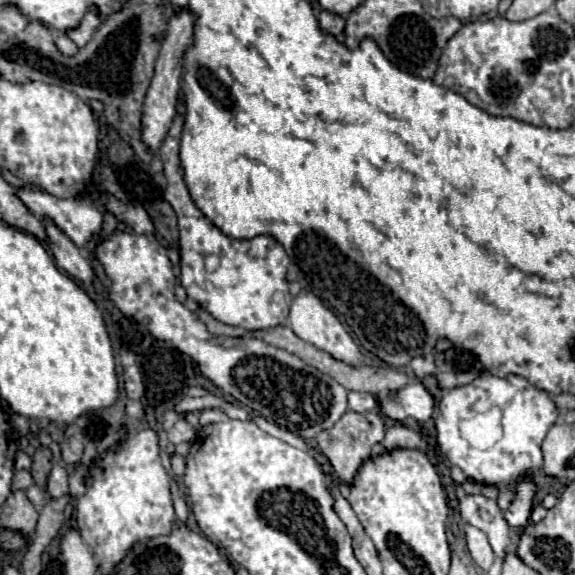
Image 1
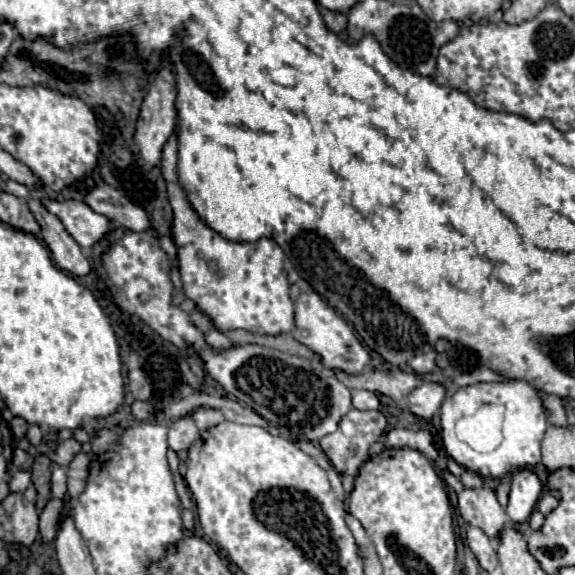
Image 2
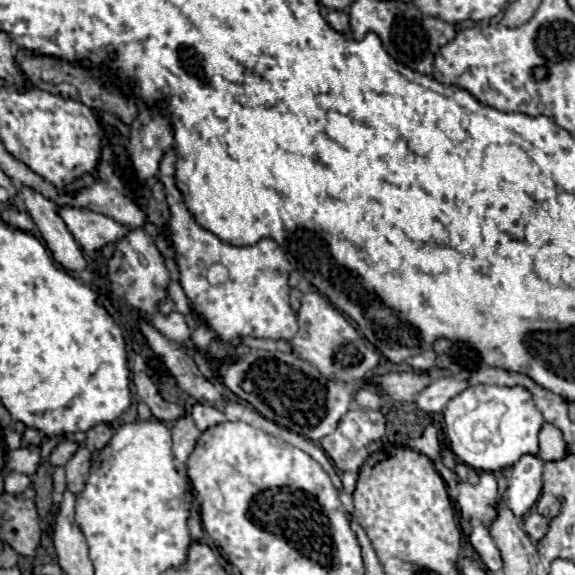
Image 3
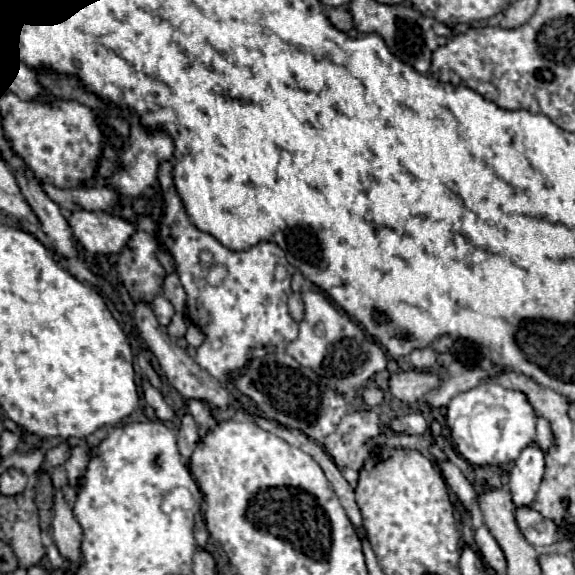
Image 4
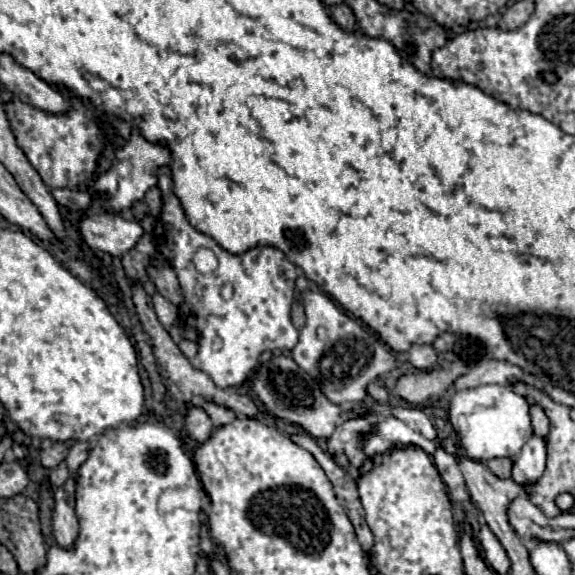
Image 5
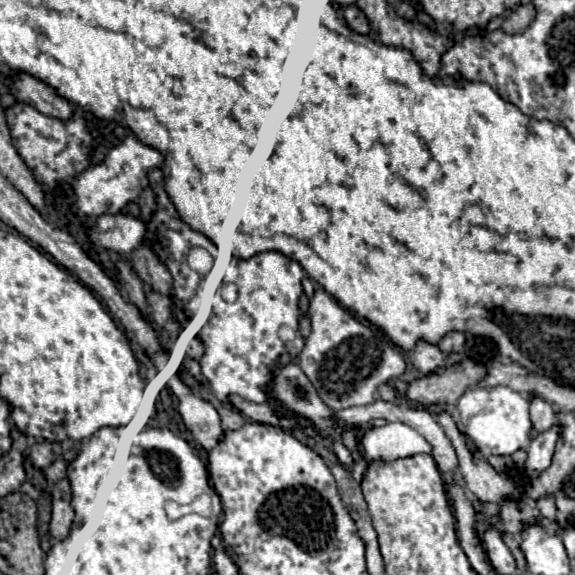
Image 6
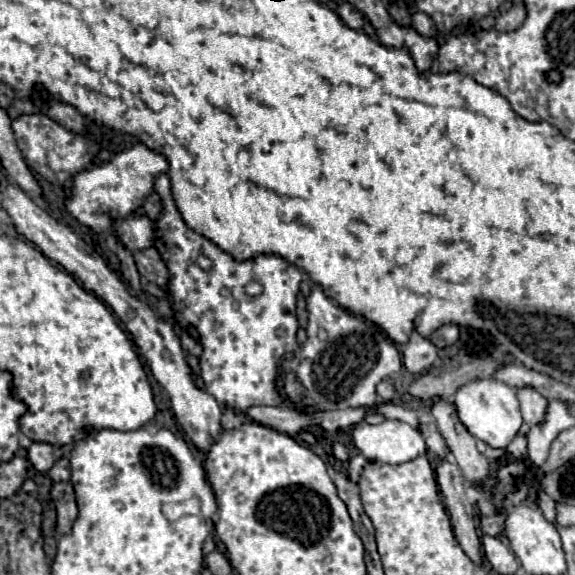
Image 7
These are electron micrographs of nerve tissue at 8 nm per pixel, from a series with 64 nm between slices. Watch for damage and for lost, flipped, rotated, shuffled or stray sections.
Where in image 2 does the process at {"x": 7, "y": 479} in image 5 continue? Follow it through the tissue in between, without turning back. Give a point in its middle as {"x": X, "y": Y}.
{"x": 20, "y": 480}

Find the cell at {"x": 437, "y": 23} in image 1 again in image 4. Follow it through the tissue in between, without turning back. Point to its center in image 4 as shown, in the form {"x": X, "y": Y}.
{"x": 412, "y": 37}

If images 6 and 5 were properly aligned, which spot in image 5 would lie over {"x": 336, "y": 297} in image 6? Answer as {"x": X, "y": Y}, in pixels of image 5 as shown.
{"x": 331, "y": 295}

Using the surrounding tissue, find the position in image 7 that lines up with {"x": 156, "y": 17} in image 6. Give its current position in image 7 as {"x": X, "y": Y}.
{"x": 162, "y": 20}

